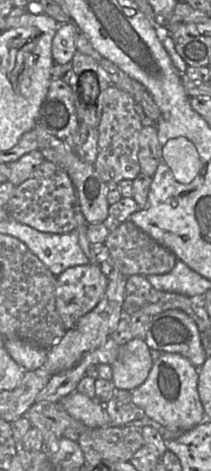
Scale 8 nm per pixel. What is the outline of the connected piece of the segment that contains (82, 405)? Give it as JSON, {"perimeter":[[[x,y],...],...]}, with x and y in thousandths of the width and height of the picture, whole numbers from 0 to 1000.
{"perimeter":[[[351,832],[284,847],[280,856],[360,892],[417,909],[526,909],[526,892],[455,847]]]}

